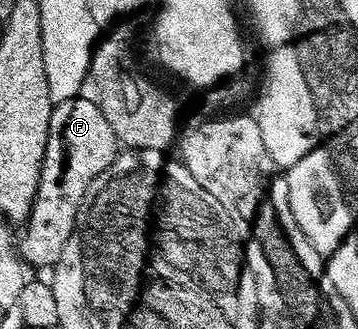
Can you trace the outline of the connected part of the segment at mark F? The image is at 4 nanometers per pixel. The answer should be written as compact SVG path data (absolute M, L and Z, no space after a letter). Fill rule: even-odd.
M84 98L57 102L50 113L38 193L32 202L28 222L23 228L24 236L18 239L18 255L25 264L33 263L36 267L48 268L55 264L70 233L76 227L78 209L90 181L94 181L102 169L116 160L118 144L114 129L110 129L110 121L106 121L99 103Z

